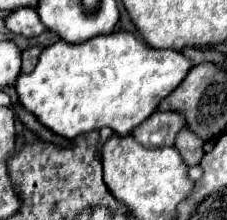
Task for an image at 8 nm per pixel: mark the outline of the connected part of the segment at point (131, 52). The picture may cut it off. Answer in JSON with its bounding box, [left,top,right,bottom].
[16,31,194,139]

